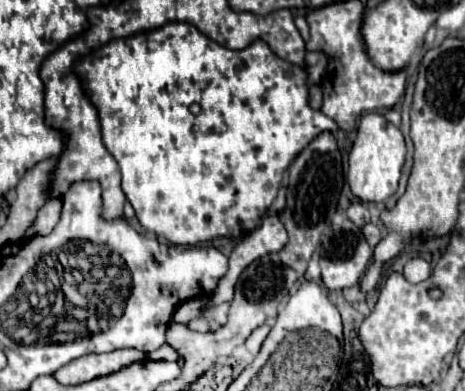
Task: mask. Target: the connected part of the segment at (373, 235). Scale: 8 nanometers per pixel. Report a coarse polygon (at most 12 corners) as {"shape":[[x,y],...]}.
{"shape":[[373,223],[363,227],[363,235],[371,247],[381,241],[381,231]]}

